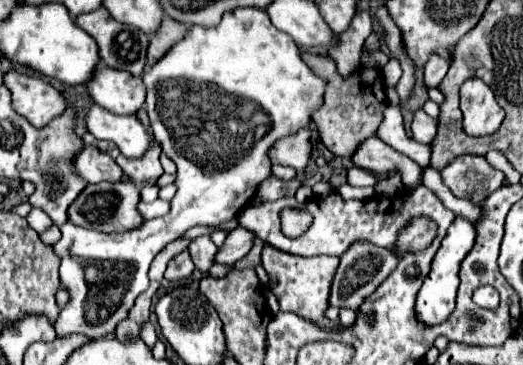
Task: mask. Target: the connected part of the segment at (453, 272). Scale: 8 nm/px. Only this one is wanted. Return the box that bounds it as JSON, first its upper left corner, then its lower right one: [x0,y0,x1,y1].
[416,215,476,325]

